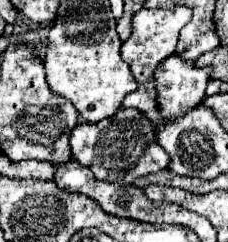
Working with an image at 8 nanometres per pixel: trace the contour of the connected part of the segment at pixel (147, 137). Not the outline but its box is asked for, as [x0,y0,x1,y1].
[70,109,170,185]

